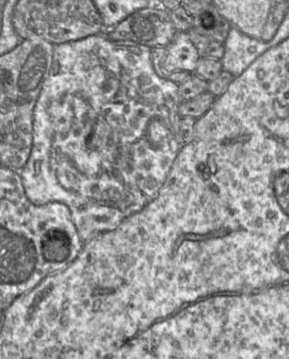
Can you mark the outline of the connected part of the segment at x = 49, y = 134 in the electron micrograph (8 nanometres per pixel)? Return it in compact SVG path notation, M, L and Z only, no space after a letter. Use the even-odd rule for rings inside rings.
M96 34L83 39L54 44L53 60L49 74L43 84L33 111L33 144L25 166L19 171L24 191L31 203L42 206L51 202L65 204L71 219L84 244L93 237L113 230L126 218L141 211L159 193L171 167L181 150L179 105L183 100L179 95L179 85L160 77L153 68L151 48L131 40L111 40L105 34Z

